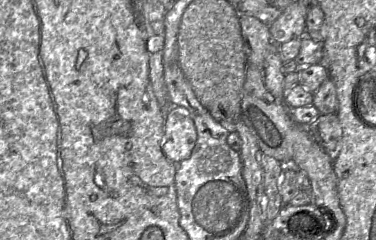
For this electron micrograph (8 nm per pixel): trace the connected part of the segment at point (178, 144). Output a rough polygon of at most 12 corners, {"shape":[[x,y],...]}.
{"shape":[[181,106],[167,107],[163,154],[178,164],[190,157],[196,127]]}

